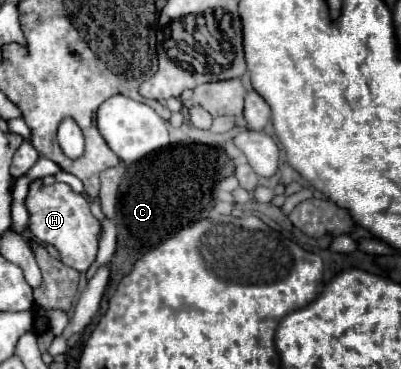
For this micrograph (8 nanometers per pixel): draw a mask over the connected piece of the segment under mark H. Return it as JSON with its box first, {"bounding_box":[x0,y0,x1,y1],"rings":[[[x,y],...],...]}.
{"bounding_box":[25,178,101,272],"rings":[[[37,178],[29,184],[25,206],[29,212],[29,230],[33,238],[41,244],[57,248],[63,264],[75,268],[77,272],[87,272],[87,268],[95,262],[97,256],[97,242],[101,228],[99,220],[89,210],[89,198],[85,194],[75,192],[69,184],[55,182],[47,186],[43,184],[41,178]]]}

